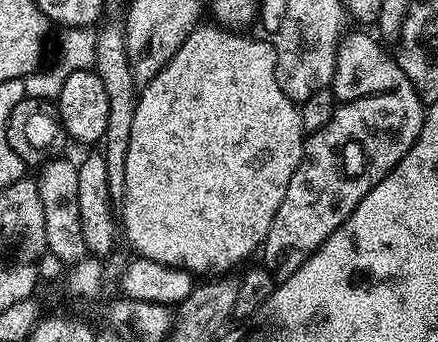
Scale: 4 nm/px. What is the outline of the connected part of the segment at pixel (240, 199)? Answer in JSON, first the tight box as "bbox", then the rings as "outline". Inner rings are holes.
{"bbox":[119,27,303,275],"outline":[[[221,27],[213,29],[194,28],[188,39],[175,51],[175,55],[163,68],[144,82],[134,107],[134,122],[131,125],[130,143],[127,147],[127,171],[125,172],[125,194],[119,203],[119,221],[123,233],[129,236],[136,252],[147,259],[155,259],[155,263],[170,265],[176,269],[186,269],[193,275],[225,275],[240,263],[244,257],[260,250],[265,243],[265,236],[275,219],[275,211],[279,211],[279,203],[283,203],[283,195],[287,195],[287,183],[291,183],[291,175],[295,175],[295,167],[301,162],[303,130],[301,127],[301,110],[279,87],[277,78],[277,50],[268,40],[252,41],[249,37],[241,37],[240,32],[226,31]]]}

